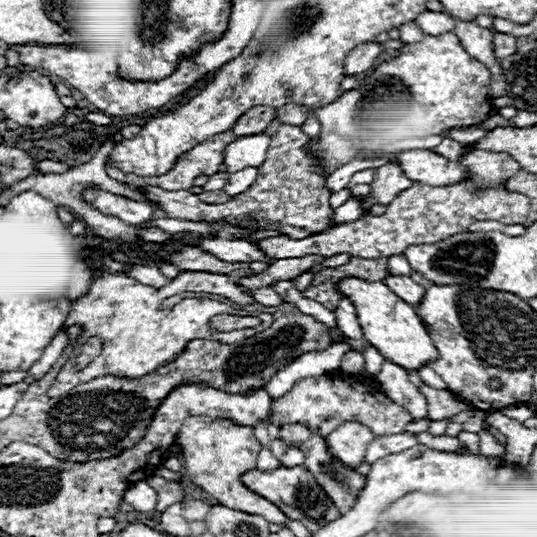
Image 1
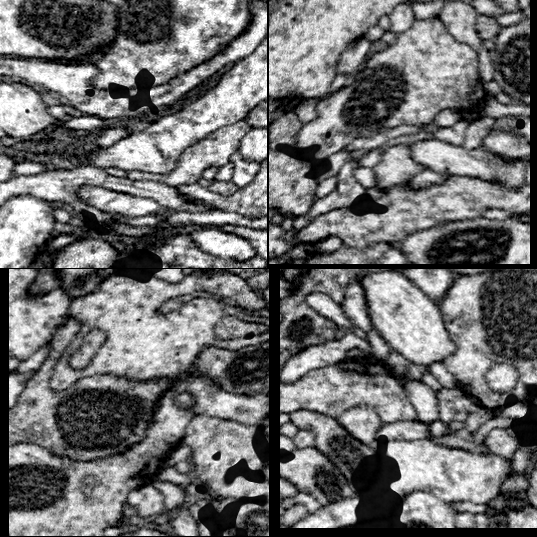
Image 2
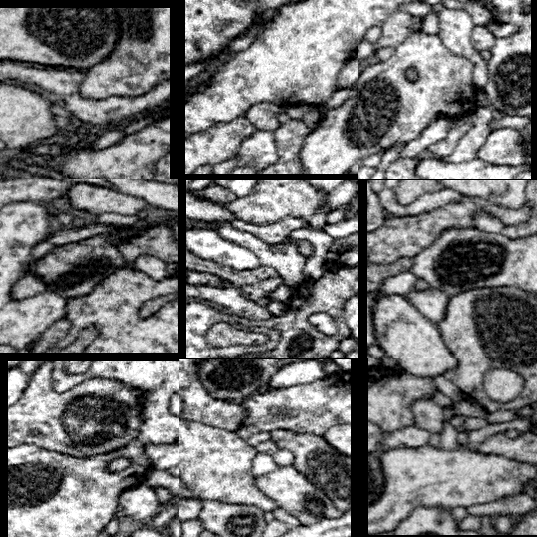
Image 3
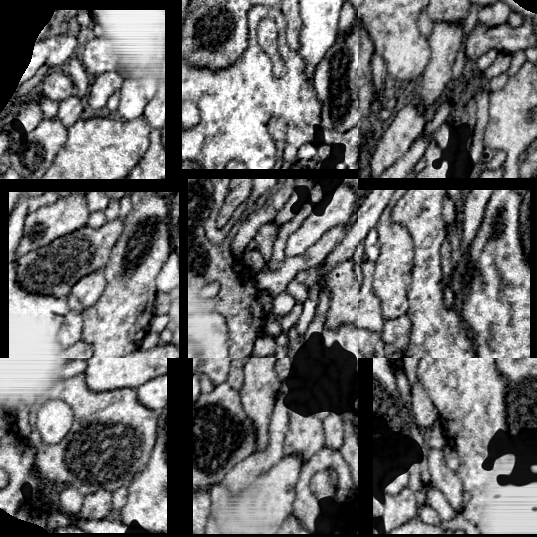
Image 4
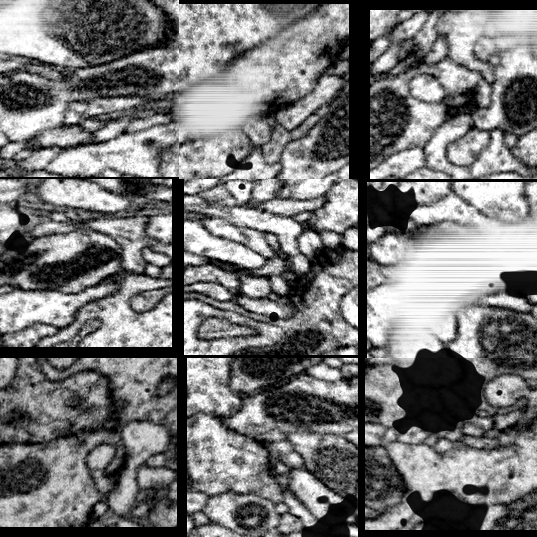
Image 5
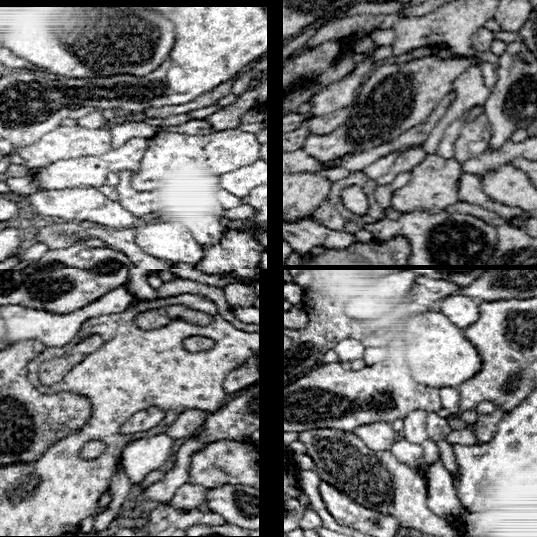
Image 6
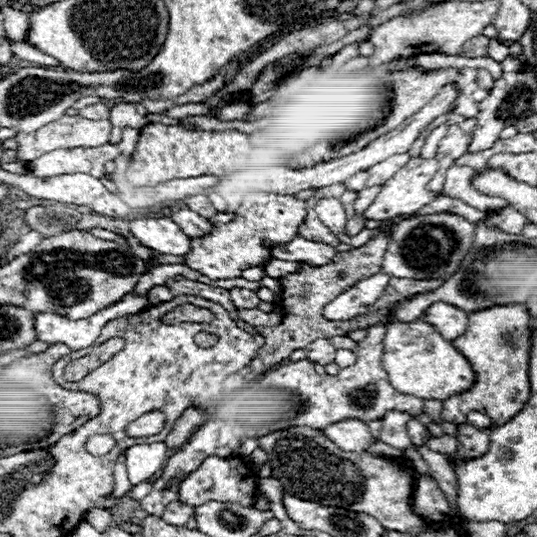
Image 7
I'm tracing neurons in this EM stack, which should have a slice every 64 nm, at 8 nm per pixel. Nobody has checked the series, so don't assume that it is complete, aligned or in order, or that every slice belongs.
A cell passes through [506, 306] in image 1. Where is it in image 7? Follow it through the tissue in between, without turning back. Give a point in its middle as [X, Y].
[499, 344]

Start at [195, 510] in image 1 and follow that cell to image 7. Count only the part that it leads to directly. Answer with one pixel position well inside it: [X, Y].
[178, 513]

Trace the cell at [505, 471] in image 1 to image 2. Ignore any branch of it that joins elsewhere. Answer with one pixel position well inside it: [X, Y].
[516, 484]

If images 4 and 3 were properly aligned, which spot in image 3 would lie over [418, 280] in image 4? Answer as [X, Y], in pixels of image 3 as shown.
[210, 119]

